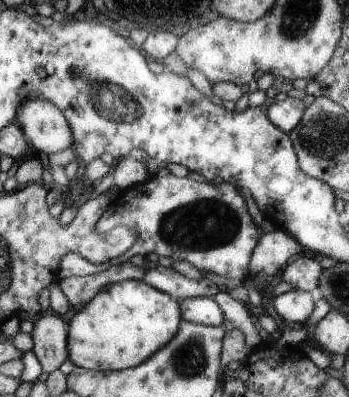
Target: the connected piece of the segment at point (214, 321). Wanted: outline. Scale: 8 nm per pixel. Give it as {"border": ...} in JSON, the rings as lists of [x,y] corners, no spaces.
{"border":[[[195,297],[179,300],[183,319],[198,325],[219,326],[225,322],[223,309],[211,297]]]}

